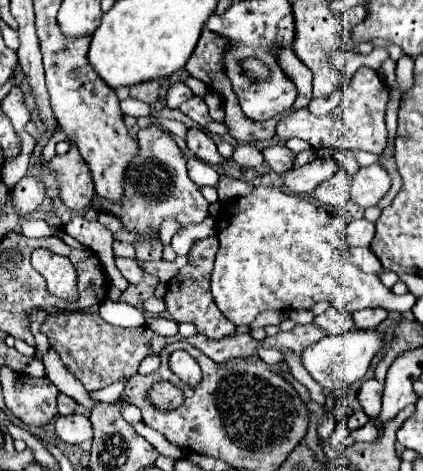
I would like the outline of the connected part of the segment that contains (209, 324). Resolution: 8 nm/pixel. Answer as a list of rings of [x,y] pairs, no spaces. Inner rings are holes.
[[[216,236],[204,238],[194,244],[194,248],[188,254],[188,264],[184,266],[168,284],[168,292],[164,296],[168,314],[180,324],[180,322],[190,322],[196,326],[198,334],[204,334],[208,338],[224,338],[228,334],[234,334],[236,326],[224,318],[224,314],[216,308],[212,294],[210,294],[210,279],[216,253],[218,251],[218,240]]]

